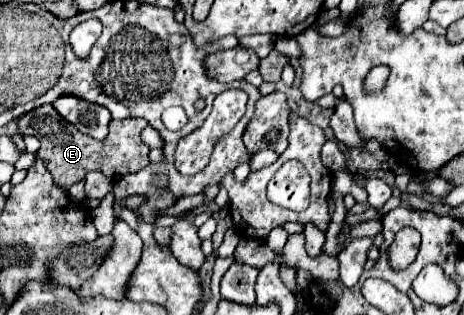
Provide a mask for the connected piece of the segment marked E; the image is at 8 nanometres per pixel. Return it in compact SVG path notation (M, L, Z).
M43 105L41 109L29 111L19 119L19 129L23 135L33 135L41 141L41 149L37 151L39 159L45 163L45 167L51 171L53 181L63 187L65 191L81 181L89 171L101 171L107 177L121 179L127 173L135 173L149 165L149 147L141 141L141 131L147 127L145 119L121 119L111 121L109 135L103 141L91 139L89 135L83 135L79 129L75 129L69 121L63 121L53 105Z

